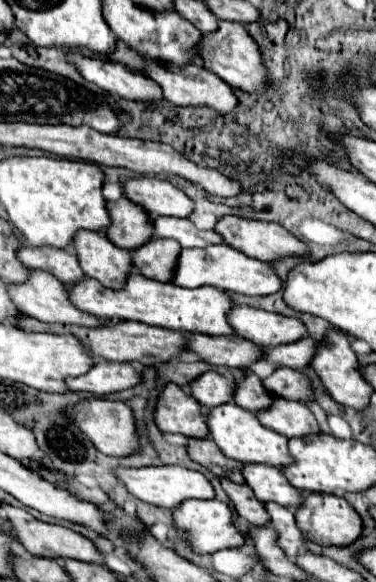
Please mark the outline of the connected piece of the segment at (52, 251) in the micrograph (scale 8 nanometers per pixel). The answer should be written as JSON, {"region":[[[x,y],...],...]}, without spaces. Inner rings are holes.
{"region":[[[21,246],[17,256],[27,268],[47,270],[49,274],[59,278],[59,282],[63,282],[65,286],[73,286],[75,282],[81,282],[85,276],[75,252],[71,250],[67,252],[67,250],[59,250],[51,246],[45,246],[45,248]]]}

